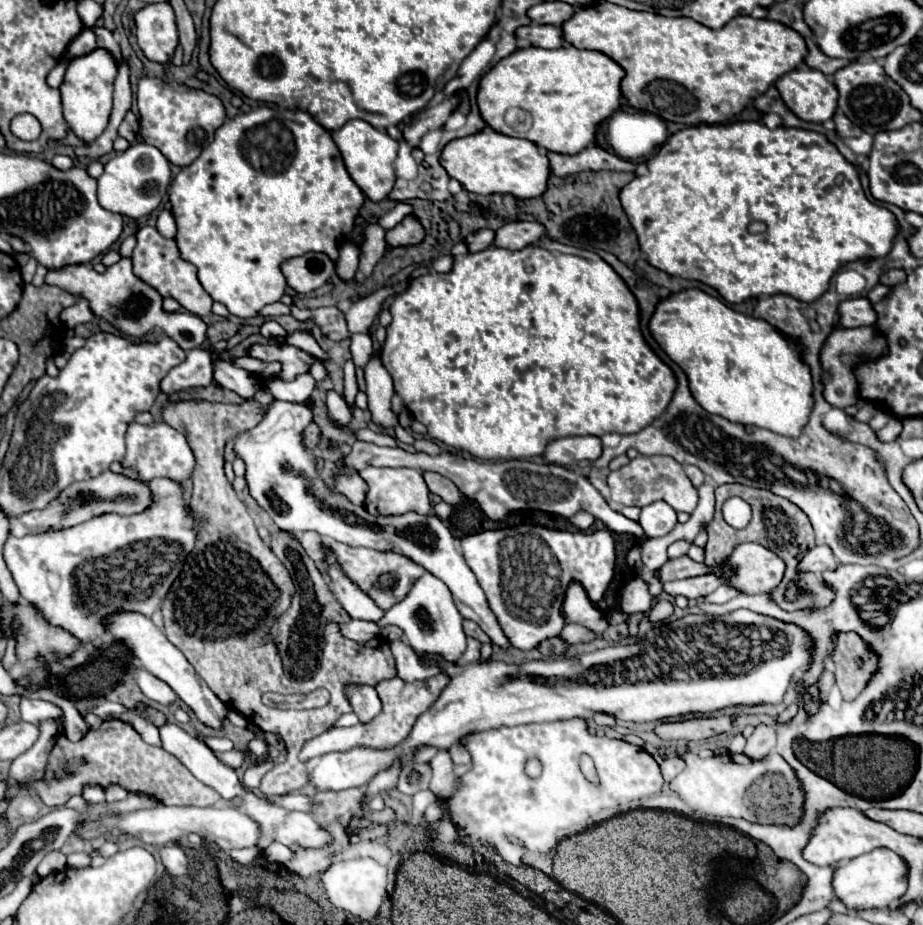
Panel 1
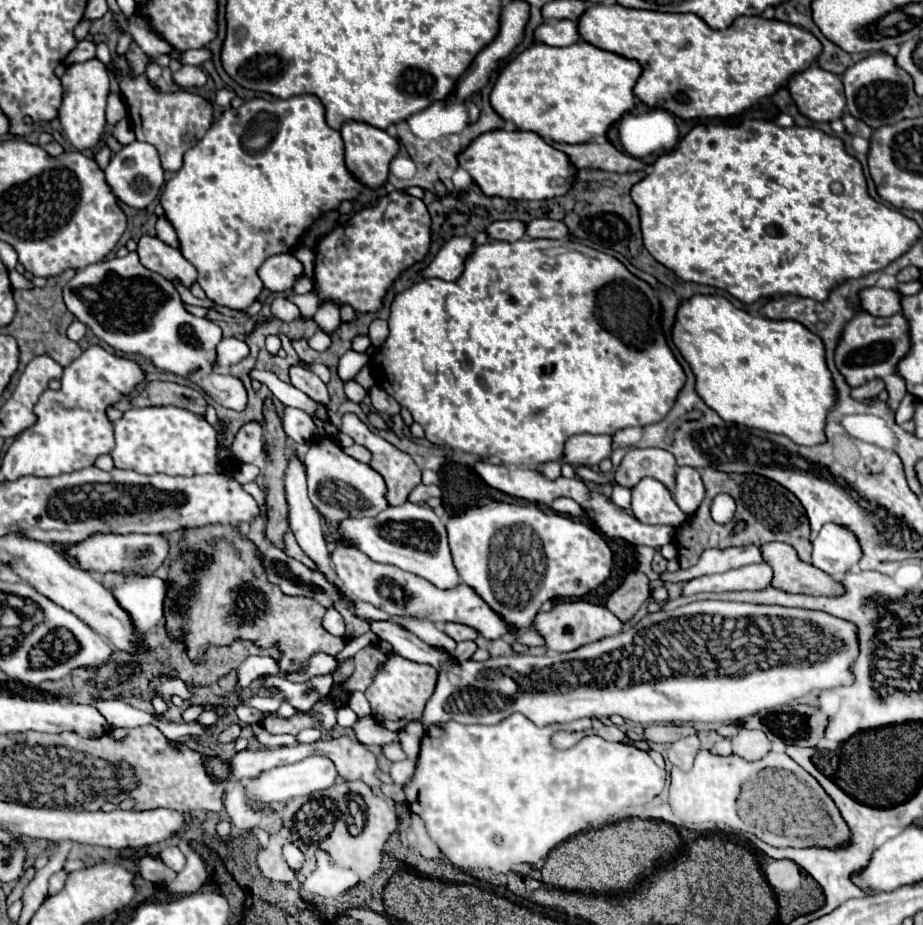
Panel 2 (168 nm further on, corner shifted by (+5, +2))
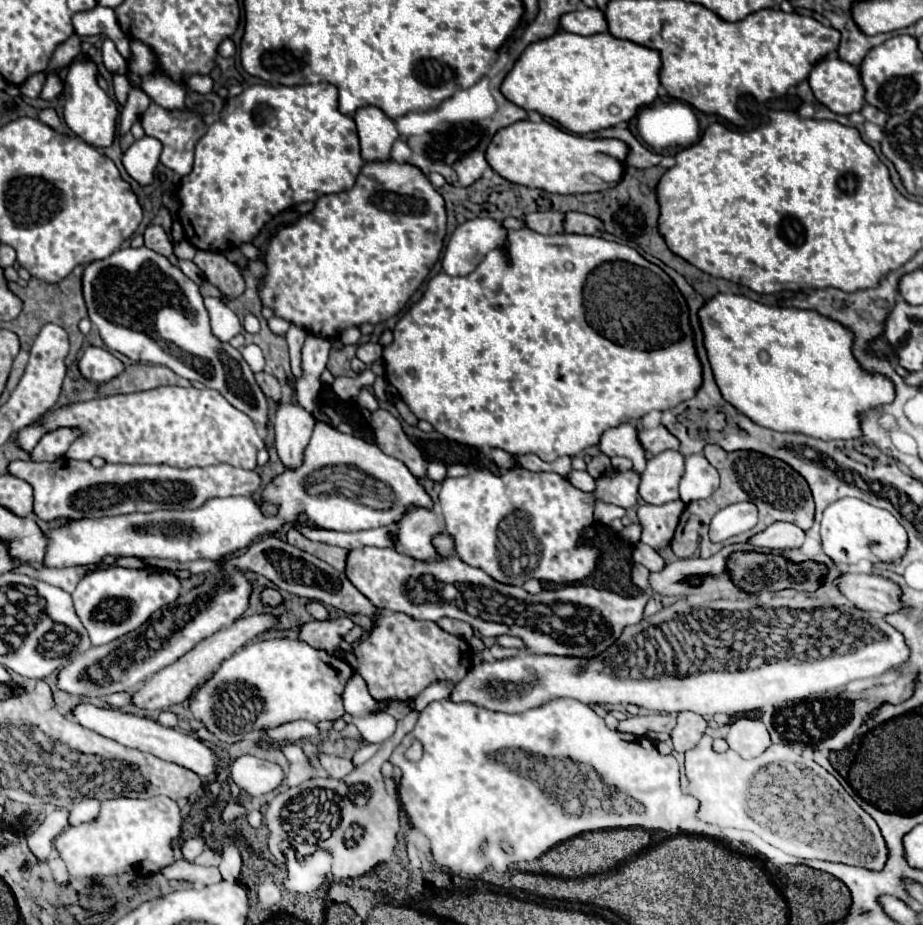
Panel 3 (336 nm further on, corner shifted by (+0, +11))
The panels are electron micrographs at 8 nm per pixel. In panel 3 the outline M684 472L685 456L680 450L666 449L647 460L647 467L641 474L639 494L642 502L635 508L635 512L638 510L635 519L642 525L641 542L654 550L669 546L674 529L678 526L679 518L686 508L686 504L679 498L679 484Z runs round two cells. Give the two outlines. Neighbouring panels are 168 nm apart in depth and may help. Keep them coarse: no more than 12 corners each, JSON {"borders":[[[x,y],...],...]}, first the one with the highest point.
{"borders":[[[666,449],[641,474],[640,501],[679,499],[685,456]],[[638,503],[641,542],[669,546],[686,504]]]}

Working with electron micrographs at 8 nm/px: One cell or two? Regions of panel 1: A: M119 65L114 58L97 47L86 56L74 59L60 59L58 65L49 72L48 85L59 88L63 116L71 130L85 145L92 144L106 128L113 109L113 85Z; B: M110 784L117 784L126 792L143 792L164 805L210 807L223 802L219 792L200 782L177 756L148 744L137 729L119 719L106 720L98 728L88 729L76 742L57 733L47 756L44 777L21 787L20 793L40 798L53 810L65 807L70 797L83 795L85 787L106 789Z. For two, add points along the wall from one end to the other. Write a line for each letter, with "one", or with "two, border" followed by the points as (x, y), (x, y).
A: two, border (69, 61), (64, 74), (59, 87)
B: one

